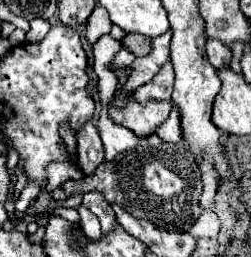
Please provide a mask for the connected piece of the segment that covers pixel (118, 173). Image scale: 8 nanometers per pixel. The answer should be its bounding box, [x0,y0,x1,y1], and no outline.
[52,145,202,231]

